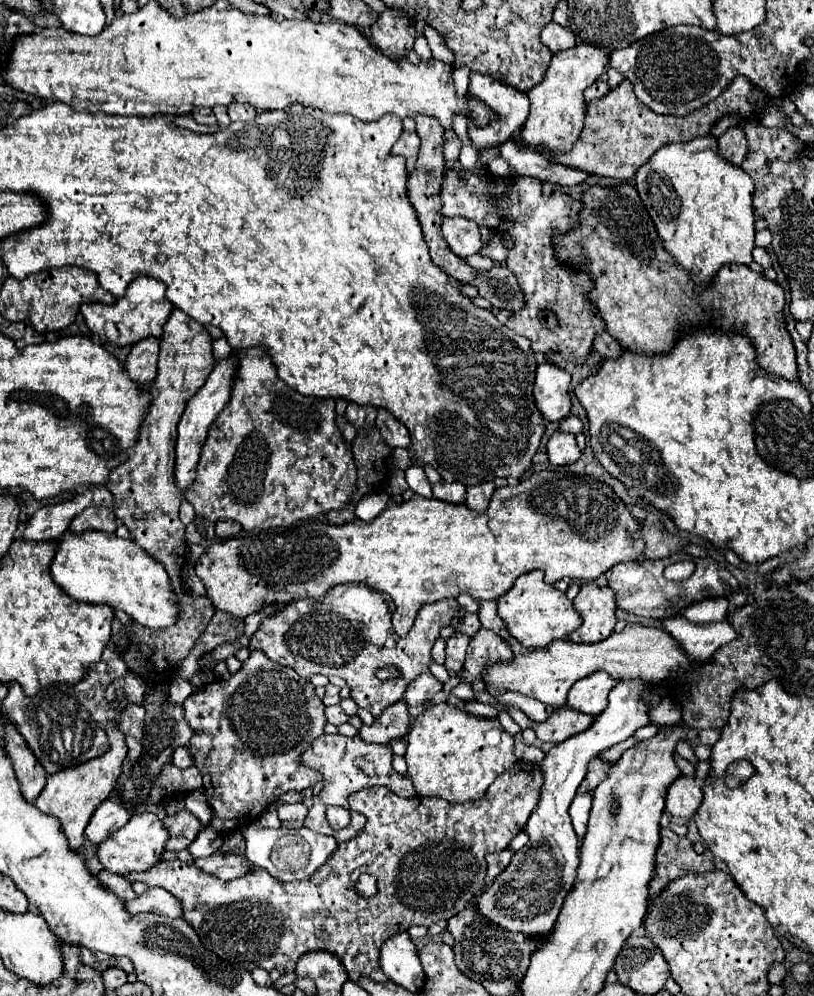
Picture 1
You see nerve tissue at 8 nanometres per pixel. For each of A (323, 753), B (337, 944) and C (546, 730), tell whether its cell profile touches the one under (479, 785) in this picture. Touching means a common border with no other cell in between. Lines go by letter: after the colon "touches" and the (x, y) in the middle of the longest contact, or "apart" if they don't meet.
A: touches (412, 782)
B: touches (469, 800)
C: apart

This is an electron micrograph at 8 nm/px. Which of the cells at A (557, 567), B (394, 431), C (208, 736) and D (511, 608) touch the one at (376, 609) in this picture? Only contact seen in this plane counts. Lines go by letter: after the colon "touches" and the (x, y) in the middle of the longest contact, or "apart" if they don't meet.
A: touches (349, 582)
B: apart
C: touches (280, 664)
D: apart

